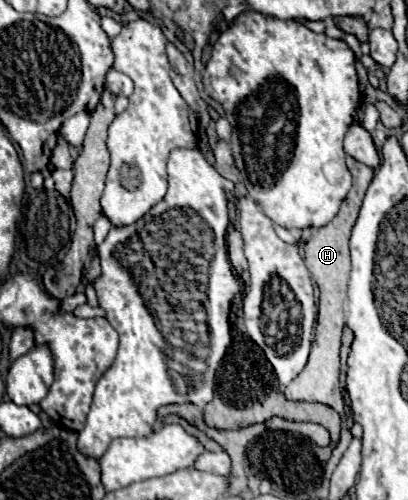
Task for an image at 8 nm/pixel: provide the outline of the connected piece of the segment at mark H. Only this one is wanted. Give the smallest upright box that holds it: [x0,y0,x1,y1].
[284,157,374,415]

